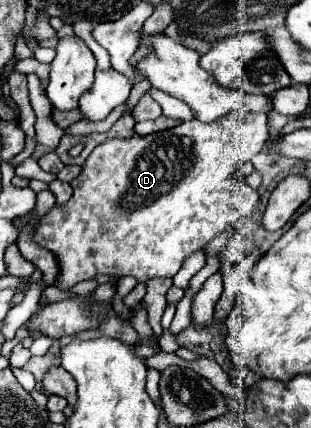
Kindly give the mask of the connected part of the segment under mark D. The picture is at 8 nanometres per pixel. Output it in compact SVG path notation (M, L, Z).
M233 110L231 114L223 116L223 118L217 118L215 122L199 122L197 118L189 120L189 122L181 122L179 126L175 128L169 128L169 130L163 130L163 132L155 132L155 134L149 134L149 136L131 136L127 140L109 140L109 142L103 142L99 144L91 154L89 158L85 160L83 164L83 172L71 182L73 186L73 196L69 198L67 204L63 206L53 206L47 216L41 220L37 232L35 232L35 240L45 246L47 250L51 250L57 258L59 258L59 266L61 266L61 274L57 278L57 286L59 288L71 288L75 286L77 282L81 280L91 280L95 278L97 274L119 274L119 276L133 276L137 278L139 282L147 282L151 278L173 278L179 268L183 266L183 260L195 252L201 252L205 250L205 246L215 238L219 236L225 228L233 226L235 222L239 222L241 218L249 216L259 200L259 194L257 190L249 188L243 180L237 178L237 170L239 166L245 162L245 160L251 160L261 148L263 144L267 142L269 138L269 130L267 130L267 114L253 114L253 112L237 112Z

